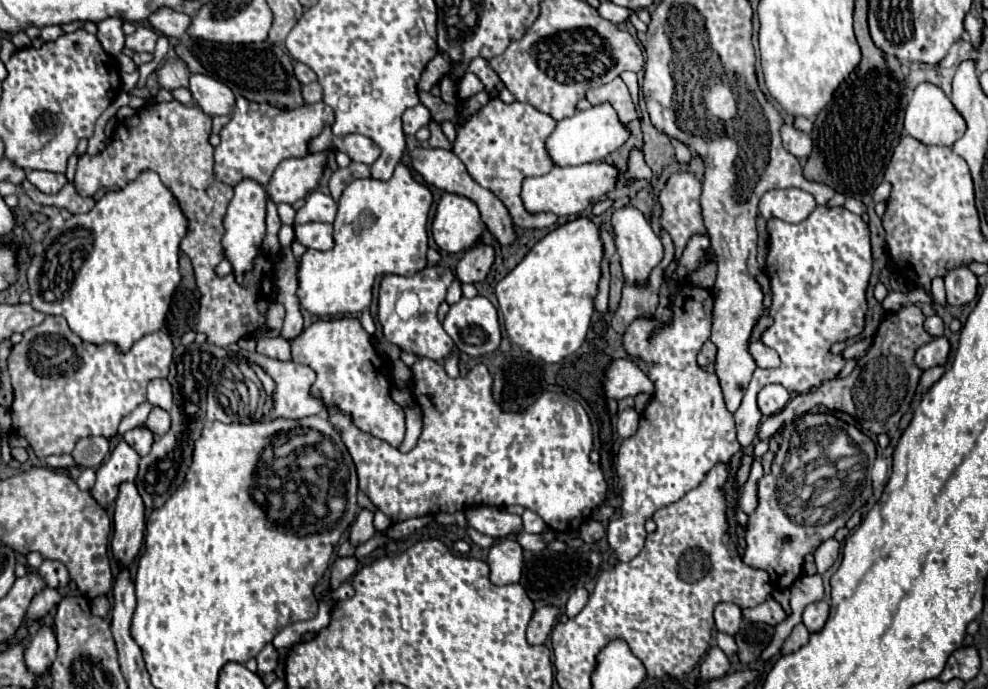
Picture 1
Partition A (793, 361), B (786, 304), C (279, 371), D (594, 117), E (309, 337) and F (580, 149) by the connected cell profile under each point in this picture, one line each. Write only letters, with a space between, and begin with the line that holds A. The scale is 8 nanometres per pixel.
A B
C
D F
E

